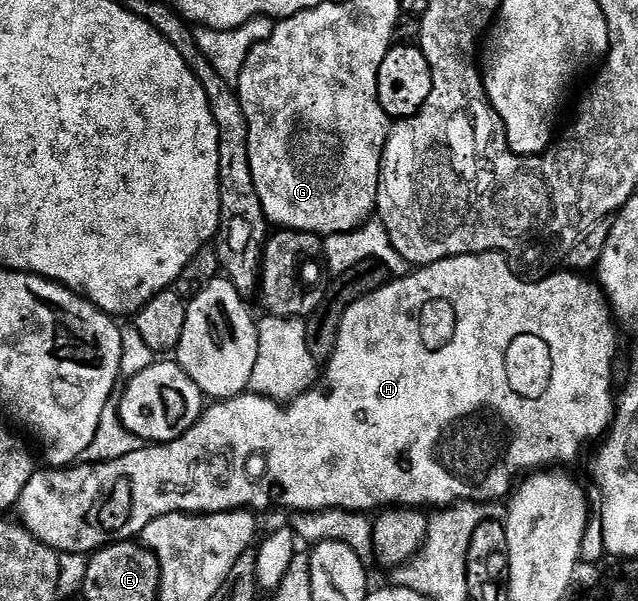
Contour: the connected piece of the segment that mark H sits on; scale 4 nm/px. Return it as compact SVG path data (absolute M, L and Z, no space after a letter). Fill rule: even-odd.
M489 251L429 263L427 267L411 270L409 275L395 278L380 290L373 291L371 295L357 299L346 310L338 330L334 352L324 363L326 372L323 375L321 372L314 386L304 394L289 400L285 405L277 399L269 399L267 395L253 393L214 401L203 410L202 416L192 425L192 429L188 429L170 443L142 445L138 451L107 463L78 463L61 469L35 470L28 485L24 485L22 496L18 498L17 518L23 527L27 527L40 542L51 547L53 551L89 556L110 543L130 541L141 536L143 529L152 521L156 521L156 517L164 517L177 511L211 515L221 511L253 509L261 513L269 507L291 507L291 512L294 513L336 510L371 513L370 511L396 507L438 509L459 501L505 500L515 490L516 480L523 473L534 473L558 463L570 463L577 457L582 443L590 443L593 439L601 440L610 430L616 406L614 358L618 355L619 327L614 312L610 310L606 294L593 278L585 279L584 276L573 275L570 271L558 271L539 283L525 283L513 269L515 270L511 260L505 255ZM418 458L423 459L422 467L418 467ZM438 471L451 483L447 495L430 495L430 486L437 481Z

